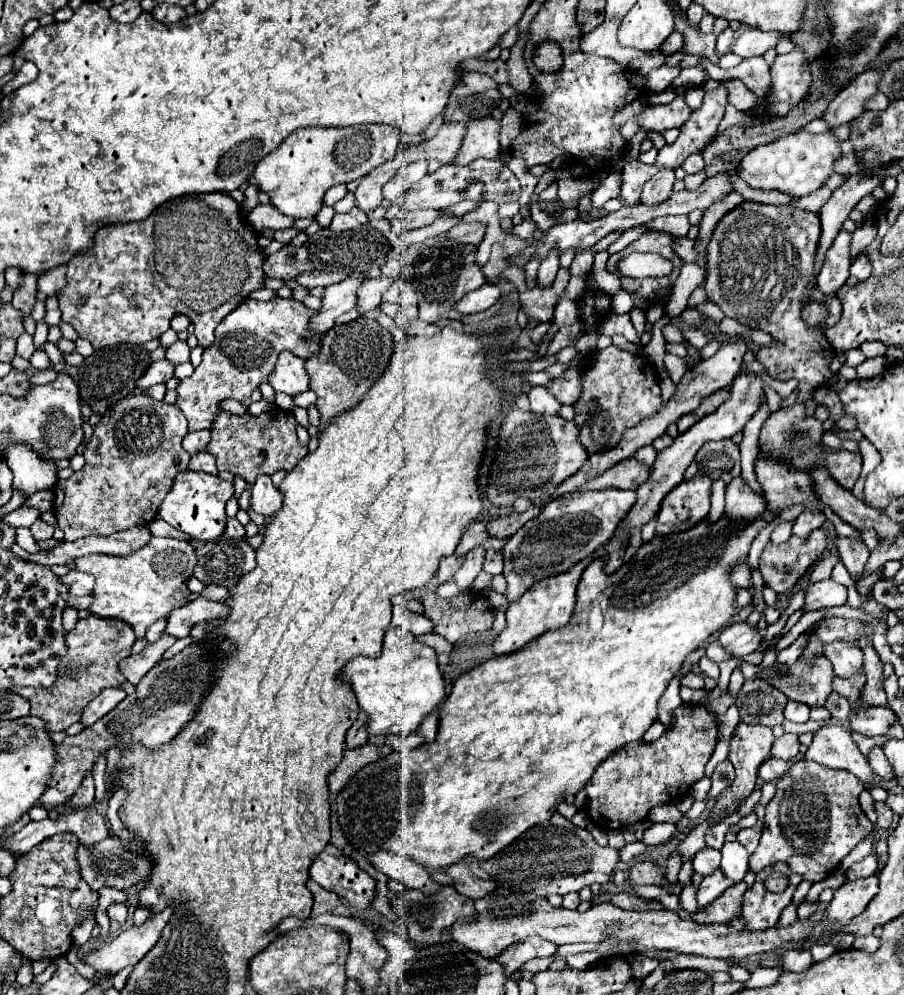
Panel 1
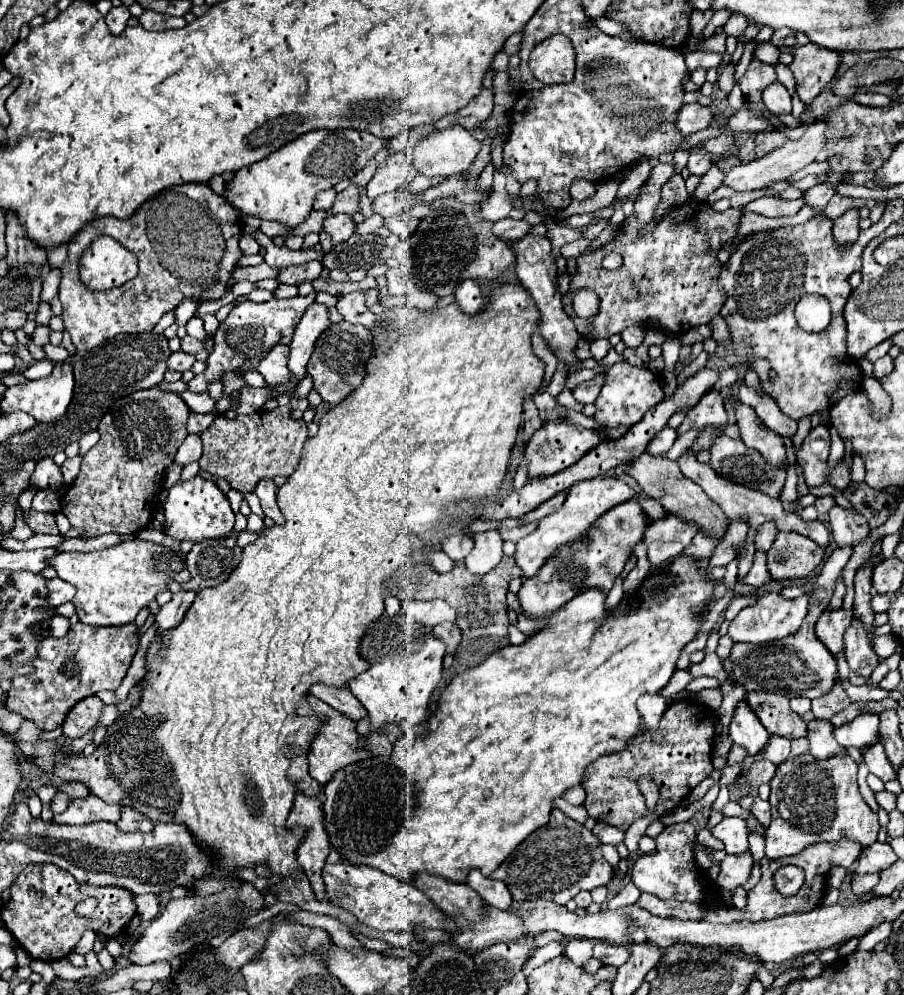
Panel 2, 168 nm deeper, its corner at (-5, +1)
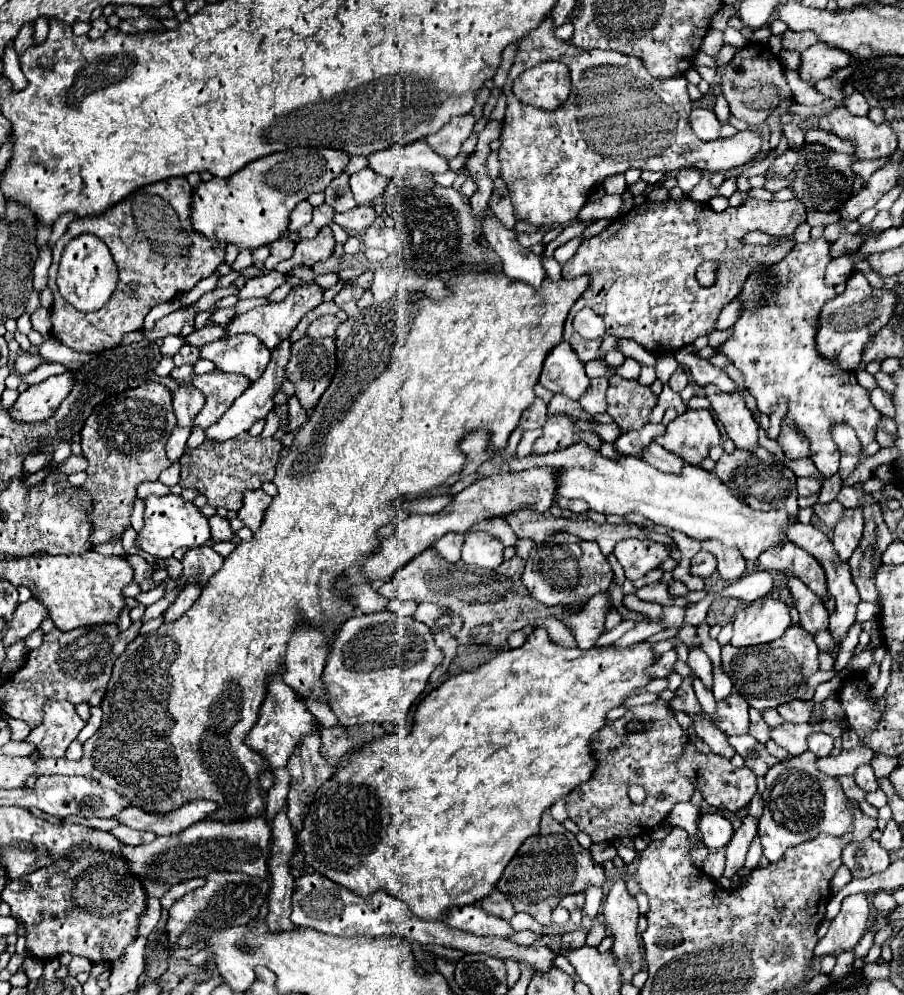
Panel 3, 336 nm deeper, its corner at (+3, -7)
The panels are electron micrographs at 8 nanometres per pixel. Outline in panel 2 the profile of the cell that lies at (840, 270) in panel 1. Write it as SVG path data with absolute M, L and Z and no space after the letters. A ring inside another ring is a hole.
M855 208L847 210L833 222L833 238L839 246L853 244L859 236L859 214Z

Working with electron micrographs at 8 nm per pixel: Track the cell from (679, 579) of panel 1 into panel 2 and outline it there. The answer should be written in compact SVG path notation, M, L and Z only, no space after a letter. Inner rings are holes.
M679 554L677 558L669 560L669 566L663 570L655 568L655 572L649 572L649 576L643 580L643 584L637 588L637 598L641 600L639 608L627 608L625 612L611 612L601 620L601 608L605 602L605 592L597 588L589 588L581 592L573 602L565 604L553 618L547 622L547 626L525 640L519 646L505 646L493 656L489 656L483 664L465 670L463 674L455 676L451 684L443 690L439 698L439 708L431 716L429 726L423 736L415 736L413 732L405 732L401 742L395 744L393 754L385 758L371 758L363 762L355 762L339 770L333 780L325 786L325 828L333 842L333 846L347 858L351 864L365 864L383 870L389 876L399 878L405 884L411 884L415 872L425 870L435 876L443 876L453 882L465 882L465 876L471 868L479 868L485 876L489 876L531 832L545 826L549 820L549 814L553 810L553 800L561 798L569 788L579 786L583 782L583 772L589 762L597 760L599 756L613 754L625 750L631 738L641 730L641 716L637 710L637 700L641 694L659 694L669 678L675 672L675 662L681 654L681 650L697 638L701 624L707 616L705 608L711 604L715 582L707 578L709 574L699 568L699 558Z

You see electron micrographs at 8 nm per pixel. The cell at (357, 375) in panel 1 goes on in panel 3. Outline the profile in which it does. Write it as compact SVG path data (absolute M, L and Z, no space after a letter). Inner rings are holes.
M301 338L297 340L293 346L291 346L291 356L289 356L289 362L285 366L285 374L287 378L293 382L295 386L295 398L299 400L299 404L305 408L305 410L313 410L317 400L321 398L321 394L325 392L325 388L329 386L331 378L333 378L333 372L335 372L335 338Z

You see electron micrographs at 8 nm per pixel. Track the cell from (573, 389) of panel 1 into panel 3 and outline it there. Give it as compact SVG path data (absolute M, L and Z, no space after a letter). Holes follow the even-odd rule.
M593 378L589 390L585 392L585 396L581 396L579 404L585 408L585 412L589 414L603 414L607 410L607 402L605 402L605 390L609 386L607 378Z

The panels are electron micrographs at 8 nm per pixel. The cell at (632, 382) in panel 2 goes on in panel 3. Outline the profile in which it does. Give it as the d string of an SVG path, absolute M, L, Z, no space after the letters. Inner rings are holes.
M613 376L609 380L607 402L607 412L613 416L615 424L621 428L621 432L629 432L641 430L647 424L649 414L657 404L657 396L651 392L649 386Z

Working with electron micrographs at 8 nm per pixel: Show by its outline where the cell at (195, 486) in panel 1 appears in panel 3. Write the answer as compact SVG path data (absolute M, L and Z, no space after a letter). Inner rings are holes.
M167 494L167 496L149 496L143 500L143 504L145 504L143 528L137 532L137 538L135 538L135 546L141 548L143 552L155 558L167 560L181 546L197 548L211 542L207 518L201 516L199 508L195 508L193 502L187 502L175 494Z

